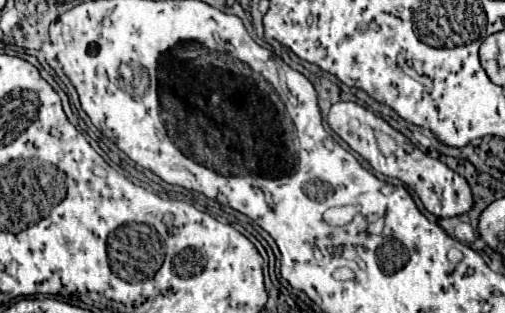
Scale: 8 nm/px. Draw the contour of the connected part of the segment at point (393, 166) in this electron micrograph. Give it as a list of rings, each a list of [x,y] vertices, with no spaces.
[[[339,101],[331,107],[327,123],[375,171],[383,173],[385,177],[397,177],[405,185],[409,185],[419,195],[425,209],[431,211],[435,217],[455,217],[471,209],[473,197],[467,181],[455,171],[451,171],[439,159],[431,159],[429,155],[419,151],[403,133],[395,131],[387,121],[377,117],[373,111],[353,101]]]

